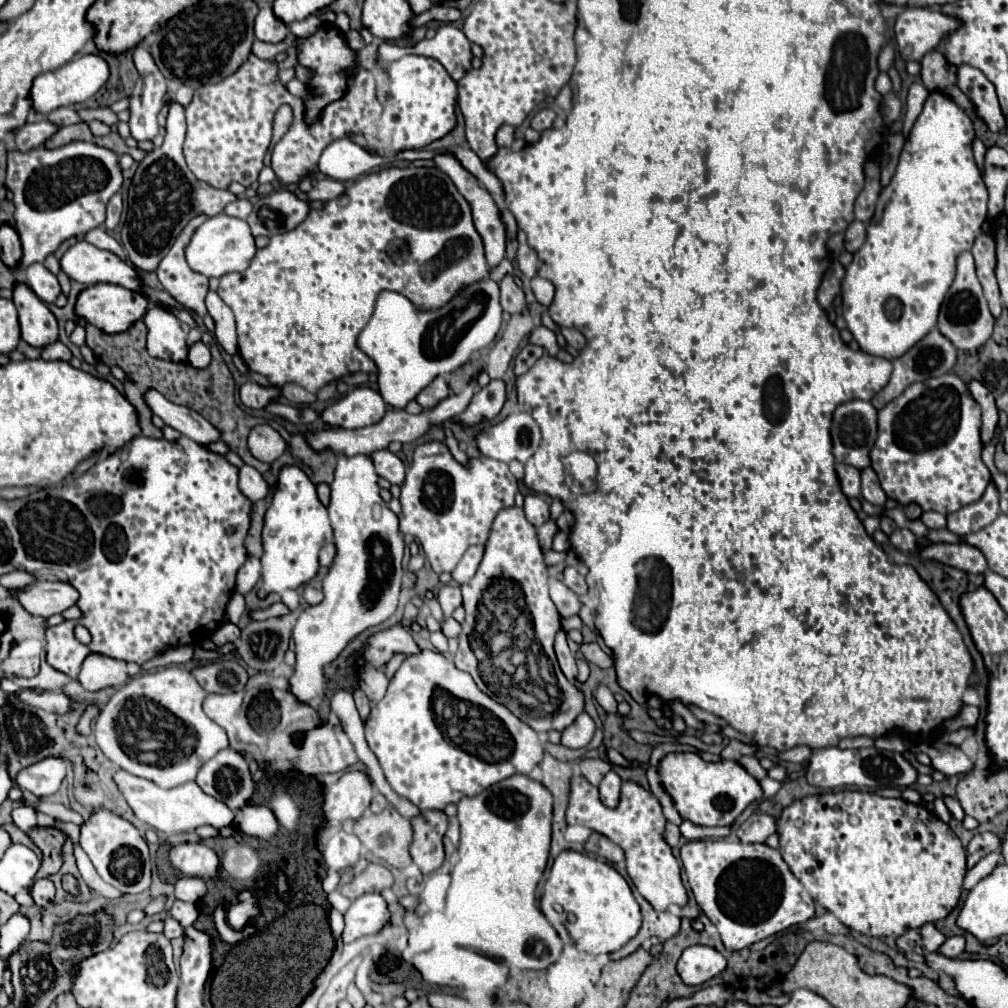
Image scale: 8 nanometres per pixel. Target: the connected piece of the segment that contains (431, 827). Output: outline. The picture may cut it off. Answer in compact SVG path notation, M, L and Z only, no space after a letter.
M421 810L411 818L413 842L409 846L409 854L423 874L431 874L443 864L443 836L447 826L449 818L443 810Z

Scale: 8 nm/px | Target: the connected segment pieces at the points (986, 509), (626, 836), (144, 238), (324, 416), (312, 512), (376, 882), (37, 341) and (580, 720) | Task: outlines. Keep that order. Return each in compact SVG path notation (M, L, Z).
M991 480L985 494L975 504L963 506L961 510L951 512L947 516L947 530L955 532L959 536L967 536L967 534L977 532L977 530L985 528L987 524L991 524L999 514L1001 514L999 490Z
M573 776L571 778L571 796L567 806L567 824L581 824L591 828L593 832L599 832L619 844L625 852L627 860L627 874L637 888L637 892L655 908L655 910L667 910L669 904L685 906L687 904L687 892L681 882L681 868L675 860L671 846L663 838L665 830L665 816L661 812L661 806L657 798L645 790L643 786L635 782L623 782L621 786L621 800L617 808L603 806L599 798L599 790L589 784L585 776Z
M177 102L171 104L167 116L167 134L161 148L149 152L141 162L133 176L133 184L129 186L129 214L127 222L121 230L123 248L129 254L131 264L137 270L153 272L159 262L167 254L167 248L175 242L187 222L199 214L217 216L225 210L225 206L237 196L229 190L217 190L209 184L203 184L193 176L183 158L183 140L185 140L185 110Z
M355 388L347 396L343 396L339 402L327 406L321 412L321 420L329 426L337 428L365 428L375 422L379 422L385 414L387 406L379 392L371 388Z
M283 466L277 476L277 490L265 512L261 580L269 592L297 590L319 572L319 550L333 542L327 508L315 492L315 484L299 466Z
M369 864L363 874L359 874L351 884L345 884L341 888L341 894L347 898L357 898L365 892L383 892L385 888L391 888L393 874L379 864Z
M15 282L13 304L19 312L21 336L31 346L47 346L57 340L57 320L27 282Z
M581 712L575 722L563 730L561 736L561 744L567 748L585 748L589 744L589 740L593 738L595 732L595 724L591 720L591 716L587 712Z

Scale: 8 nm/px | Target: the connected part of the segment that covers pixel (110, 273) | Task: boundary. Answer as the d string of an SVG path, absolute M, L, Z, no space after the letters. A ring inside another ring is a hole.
M77 242L69 246L61 256L61 270L77 282L83 284L119 284L123 288L139 290L141 282L133 266L117 258L109 250L101 250L89 242Z

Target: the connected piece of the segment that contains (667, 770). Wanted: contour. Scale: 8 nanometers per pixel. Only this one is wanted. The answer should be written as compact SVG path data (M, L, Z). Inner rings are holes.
M673 752L661 760L659 774L679 814L699 826L729 826L753 800L763 796L759 782L735 760L705 762L699 754Z

